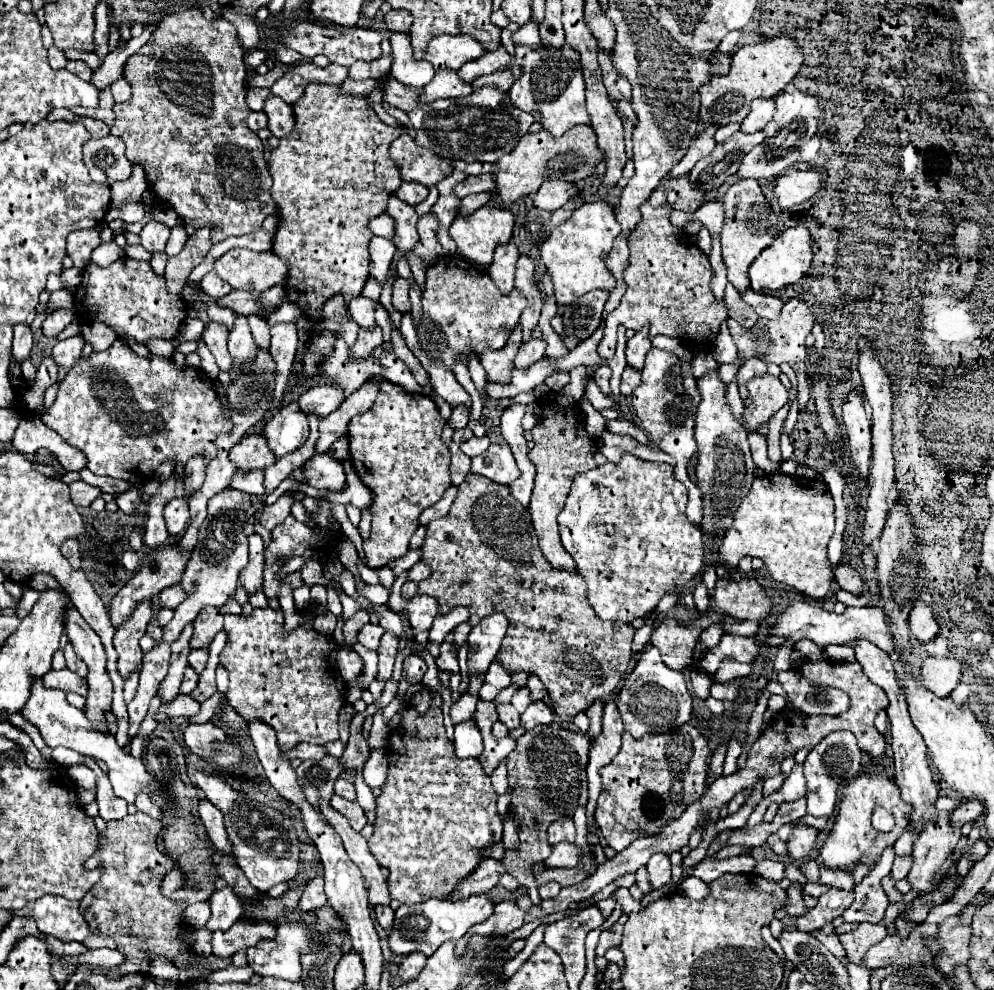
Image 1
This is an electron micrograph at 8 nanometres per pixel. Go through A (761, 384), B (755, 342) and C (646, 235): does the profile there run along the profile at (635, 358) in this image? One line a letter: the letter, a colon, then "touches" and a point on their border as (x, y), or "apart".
A: apart
B: apart
C: touches (648, 330)

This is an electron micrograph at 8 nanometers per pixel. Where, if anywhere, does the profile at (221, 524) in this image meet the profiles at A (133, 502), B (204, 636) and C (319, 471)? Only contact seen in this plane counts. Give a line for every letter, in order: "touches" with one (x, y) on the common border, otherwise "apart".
A: apart
B: touches (205, 607)
C: apart

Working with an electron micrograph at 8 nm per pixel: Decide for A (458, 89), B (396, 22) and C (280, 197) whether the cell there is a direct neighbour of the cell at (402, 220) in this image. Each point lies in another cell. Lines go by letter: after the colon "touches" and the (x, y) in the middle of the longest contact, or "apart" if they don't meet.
A: apart
B: apart
C: touches (387, 200)

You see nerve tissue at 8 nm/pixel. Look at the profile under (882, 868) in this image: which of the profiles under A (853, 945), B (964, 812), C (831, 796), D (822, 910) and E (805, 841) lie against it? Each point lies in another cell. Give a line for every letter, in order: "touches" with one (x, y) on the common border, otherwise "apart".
A: touches (872, 922)
B: apart
C: apart
D: touches (851, 902)
E: apart

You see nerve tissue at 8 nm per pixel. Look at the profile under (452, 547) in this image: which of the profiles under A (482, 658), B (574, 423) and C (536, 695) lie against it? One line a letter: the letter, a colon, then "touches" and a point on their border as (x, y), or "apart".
A: touches (505, 632)
B: touches (540, 547)
C: touches (541, 682)

